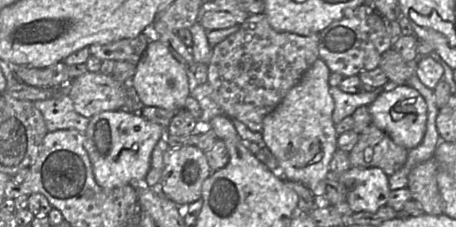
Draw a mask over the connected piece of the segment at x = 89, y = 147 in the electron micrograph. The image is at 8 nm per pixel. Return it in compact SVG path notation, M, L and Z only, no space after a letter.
M124 110L104 111L90 118L84 148L88 153L94 178L104 189L144 184L150 169L154 147L163 135L163 127L145 119L140 113Z

